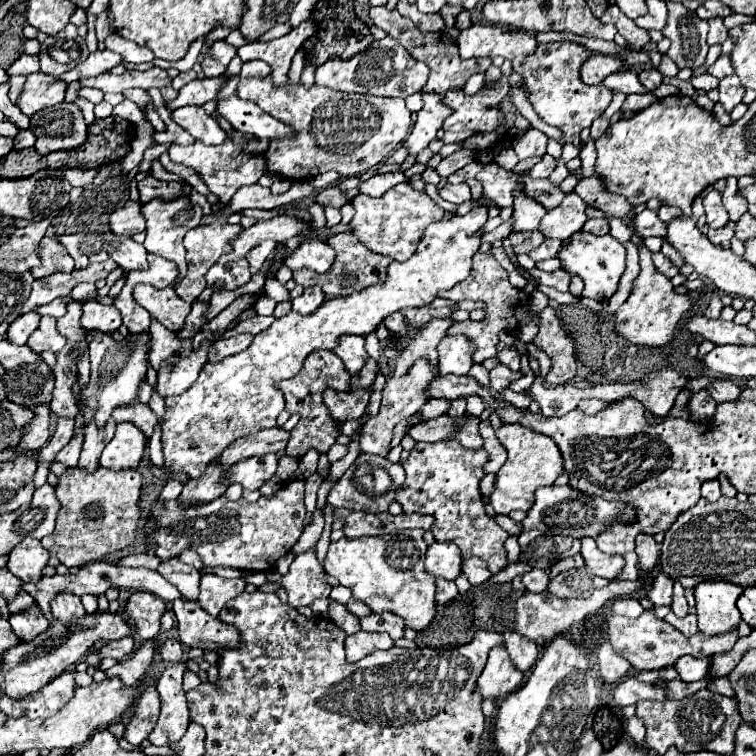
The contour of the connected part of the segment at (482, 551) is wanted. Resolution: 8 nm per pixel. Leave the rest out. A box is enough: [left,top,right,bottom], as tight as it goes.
[397,440,509,574]

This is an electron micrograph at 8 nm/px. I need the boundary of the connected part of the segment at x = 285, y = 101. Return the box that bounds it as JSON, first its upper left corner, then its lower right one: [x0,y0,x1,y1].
[169,60,411,204]

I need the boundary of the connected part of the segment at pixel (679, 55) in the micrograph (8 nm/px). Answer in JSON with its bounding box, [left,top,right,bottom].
[663,2,707,68]

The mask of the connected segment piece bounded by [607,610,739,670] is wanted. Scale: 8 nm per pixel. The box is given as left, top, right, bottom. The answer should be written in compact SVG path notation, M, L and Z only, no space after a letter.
M645 610L643 616L631 620L631 618L623 618L623 616L611 616L609 618L609 642L611 648L627 658L631 662L631 666L635 670L661 670L665 666L673 666L677 662L677 658L681 658L683 654L695 656L695 658L705 658L705 656L713 656L713 654L721 654L733 648L733 644L737 642L737 630L723 634L723 636L703 636L703 634L695 634L691 638L685 638L677 628L673 628L671 624L667 624L665 620L659 620L651 614L651 610Z

